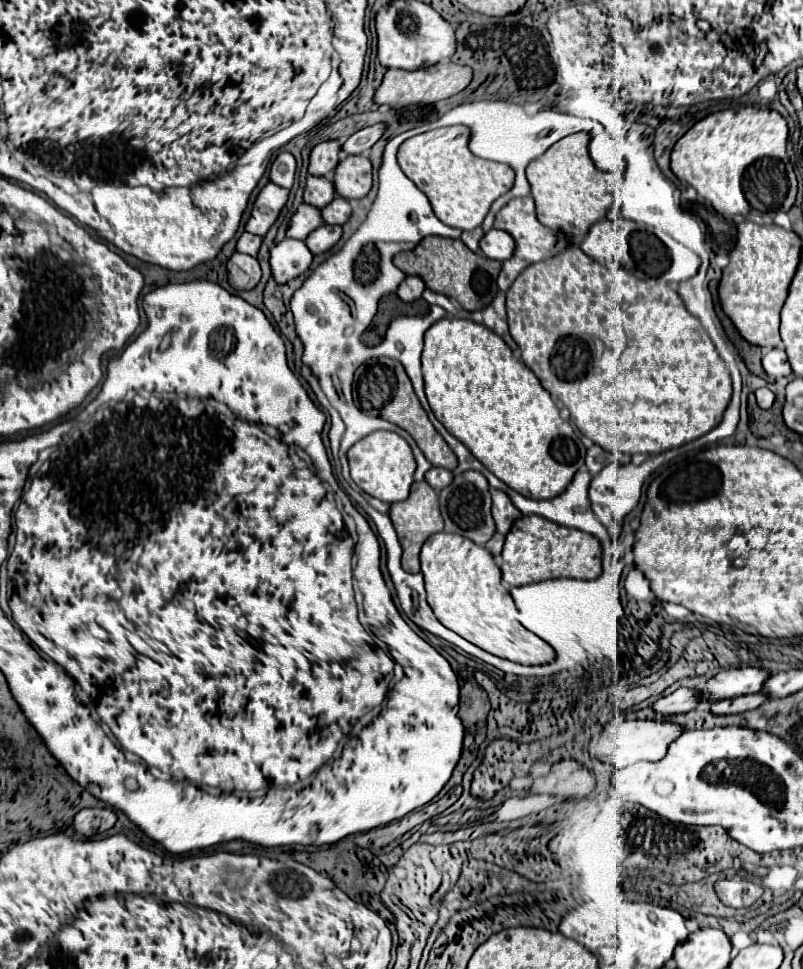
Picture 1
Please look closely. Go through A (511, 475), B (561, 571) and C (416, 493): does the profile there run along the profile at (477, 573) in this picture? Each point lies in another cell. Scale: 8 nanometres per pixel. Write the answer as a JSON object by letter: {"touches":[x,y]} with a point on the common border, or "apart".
{"A":"apart","B":{"touches":[501,576]},"C":{"touches":[421,548]}}

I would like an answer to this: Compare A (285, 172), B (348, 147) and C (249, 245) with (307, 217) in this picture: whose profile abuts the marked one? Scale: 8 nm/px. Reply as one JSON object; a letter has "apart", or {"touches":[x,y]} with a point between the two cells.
{"A":"apart","B":"apart","C":"apart"}

